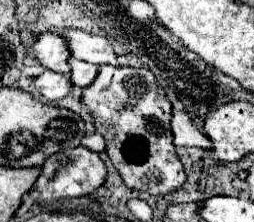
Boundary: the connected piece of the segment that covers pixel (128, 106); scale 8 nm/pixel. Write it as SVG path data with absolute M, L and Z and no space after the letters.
M99 66L99 74L91 86L83 90L83 102L95 116L95 128L105 138L107 156L117 168L123 182L139 192L149 192L153 196L171 194L185 182L183 164L173 146L171 134L171 102L165 96L165 90L157 84L153 72L149 68L115 68L115 66Z

